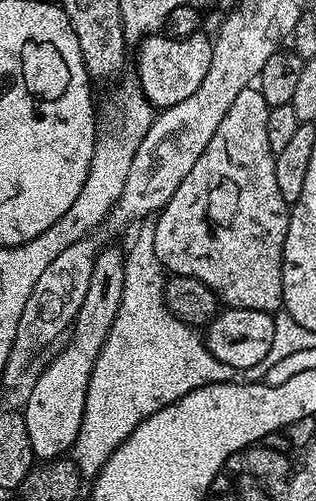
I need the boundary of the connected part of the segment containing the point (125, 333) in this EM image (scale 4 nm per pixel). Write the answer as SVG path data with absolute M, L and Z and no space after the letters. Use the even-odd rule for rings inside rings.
M143 221L138 224L137 229L139 229L139 232L136 233L135 240L131 243L131 248L126 248L123 256L123 260L125 261L125 289L121 293L121 309L117 309L117 317L105 337L105 345L93 365L93 373L89 377L85 413L81 417L81 429L77 433L73 448L75 464L78 465L79 472L82 473L84 480L87 481L94 480L95 476L99 474L101 468L105 465L105 461L109 461L109 457L113 457L113 453L122 445L125 441L125 437L129 437L129 433L133 433L133 429L137 429L137 425L141 425L141 421L145 421L145 417L153 417L153 413L157 413L157 409L161 409L165 405L169 405L173 401L185 397L185 393L189 393L193 389L201 389L205 385L213 385L214 383L229 383L232 382L237 375L237 372L234 371L232 367L225 365L225 361L217 361L217 357L213 357L213 353L209 353L204 336L200 334L196 328L190 327L187 323L180 321L180 319L167 308L167 302L163 296L165 268L161 260L157 257L157 249L153 245L155 224L151 221Z

